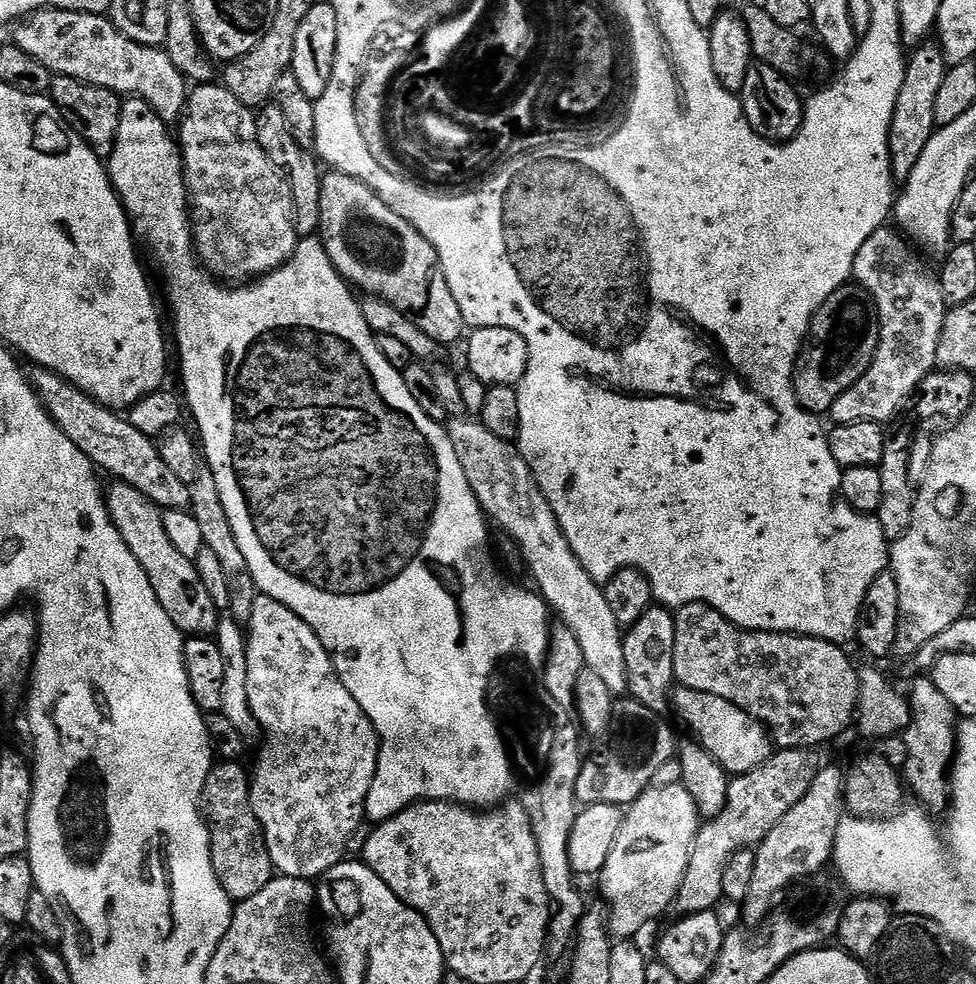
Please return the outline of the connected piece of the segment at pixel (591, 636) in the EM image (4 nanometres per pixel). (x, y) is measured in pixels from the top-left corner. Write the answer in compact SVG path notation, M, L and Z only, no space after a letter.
M456 418L447 425L450 442L454 442L454 454L458 454L458 462L462 462L462 470L466 474L466 482L470 482L470 490L476 495L476 500L484 510L485 517L493 525L497 524L514 543L520 547L524 560L528 563L528 572L537 584L539 595L544 597L544 603L553 613L561 616L563 627L572 631L574 638L578 638L578 646L582 646L584 667L589 672L598 674L602 682L606 682L606 690L612 692L613 697L620 698L628 692L628 675L626 674L626 658L624 657L624 638L620 624L614 618L604 597L604 589L597 584L590 574L578 562L574 550L570 550L570 542L566 542L566 534L558 526L558 518L554 510L550 510L550 502L536 486L532 471L520 454L515 443L494 438L486 426L472 418Z

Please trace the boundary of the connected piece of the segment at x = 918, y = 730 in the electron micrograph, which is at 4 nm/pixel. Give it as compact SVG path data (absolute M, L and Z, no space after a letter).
M917 678L911 681L910 688L912 693L909 691L906 699L912 708L912 717L910 726L902 733L905 752L902 780L907 791L921 800L917 800L920 804L933 817L940 818L950 808L950 773L956 753L958 717L954 706L950 706L931 678Z

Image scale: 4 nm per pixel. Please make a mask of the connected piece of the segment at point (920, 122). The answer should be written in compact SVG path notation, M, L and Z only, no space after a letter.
M925 42L915 47L907 57L902 90L898 90L898 102L894 106L894 118L888 139L892 155L893 181L903 182L910 178L910 170L914 170L918 158L922 158L922 150L926 150L926 142L930 142L933 132L937 129L934 105L938 98L938 89L942 86L949 67L944 51L936 42Z

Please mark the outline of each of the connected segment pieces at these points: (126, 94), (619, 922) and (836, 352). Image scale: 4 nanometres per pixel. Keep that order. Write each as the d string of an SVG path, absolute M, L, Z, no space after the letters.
M45 8L33 12L15 28L16 45L26 50L30 58L38 58L38 62L42 62L42 66L49 68L53 74L102 86L124 98L144 100L169 126L183 117L186 81L178 66L170 62L167 51L163 47L151 48L127 40L107 15L74 12L67 8Z
M684 785L650 787L624 812L624 821L618 830L618 838L614 842L614 850L610 850L610 858L606 858L606 866L598 873L600 888L604 896L612 900L612 916L610 912L610 932L616 938L632 938L647 926L648 920L656 920L664 911L673 907L680 889L682 878L686 874L686 866L690 862L690 850L694 846L696 831L702 821L694 806L694 798L686 794Z
M843 284L814 314L800 356L792 385L796 397L807 412L831 413L834 402L868 372L880 341L880 319L872 295L859 284Z

